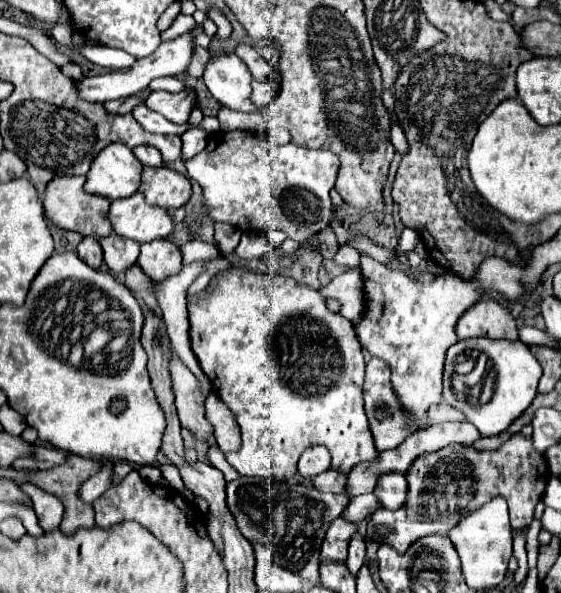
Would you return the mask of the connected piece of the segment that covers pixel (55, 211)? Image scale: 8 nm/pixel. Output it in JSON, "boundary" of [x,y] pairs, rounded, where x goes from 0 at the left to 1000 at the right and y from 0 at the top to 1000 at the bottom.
{"boundary":[[[103,298],[103,302],[93,302],[82,312],[78,336],[75,336],[82,366],[96,379],[103,379],[111,386],[121,386],[121,390],[139,390],[146,396],[168,396],[168,400],[196,396],[200,393],[200,379],[193,373],[196,339],[185,336],[185,332],[175,332],[175,329],[150,325],[146,312],[150,312],[150,298]]]}

